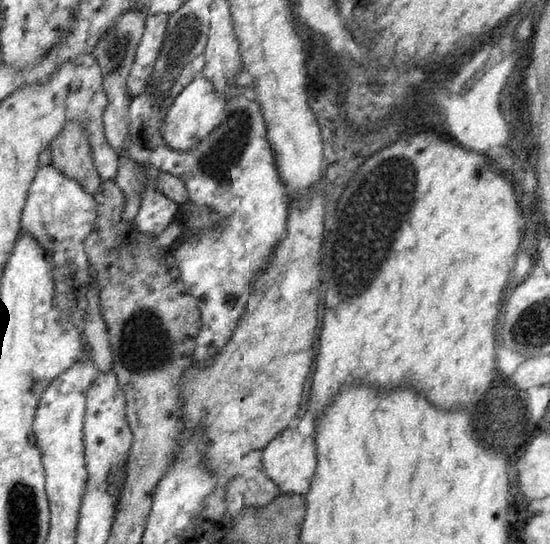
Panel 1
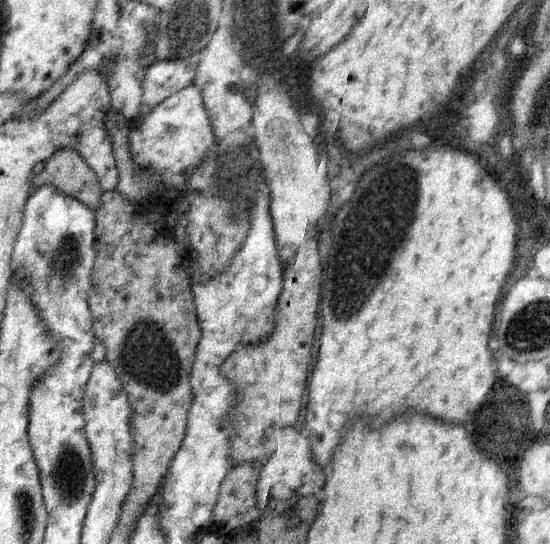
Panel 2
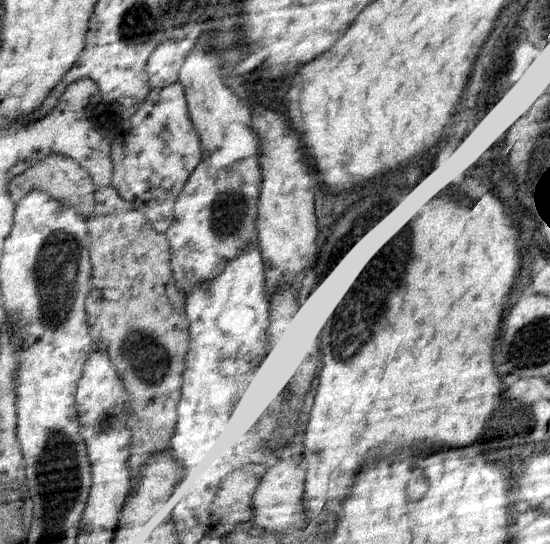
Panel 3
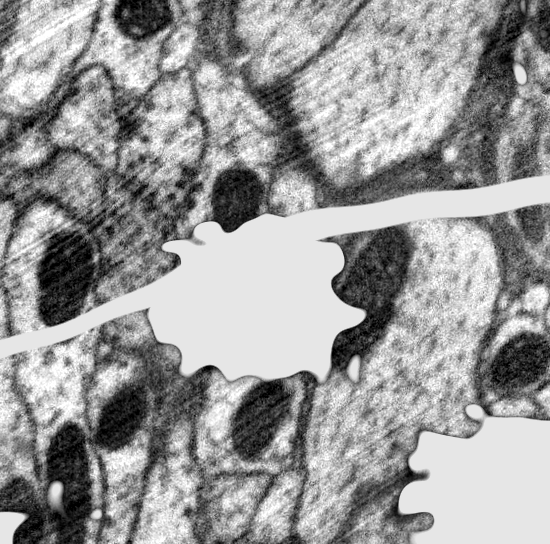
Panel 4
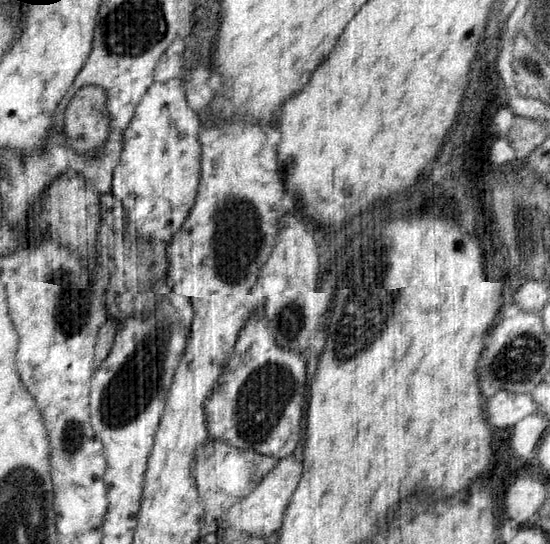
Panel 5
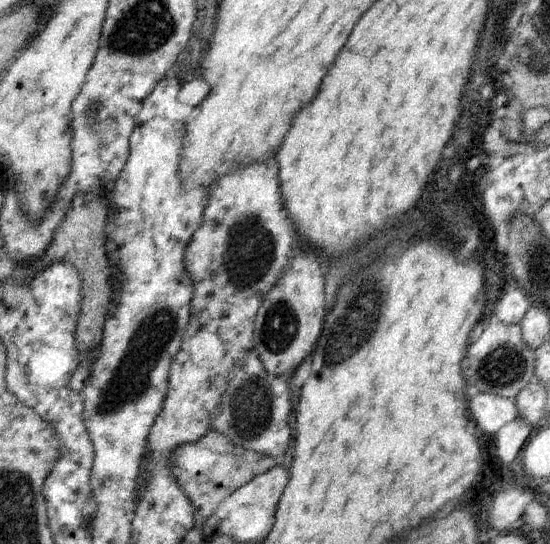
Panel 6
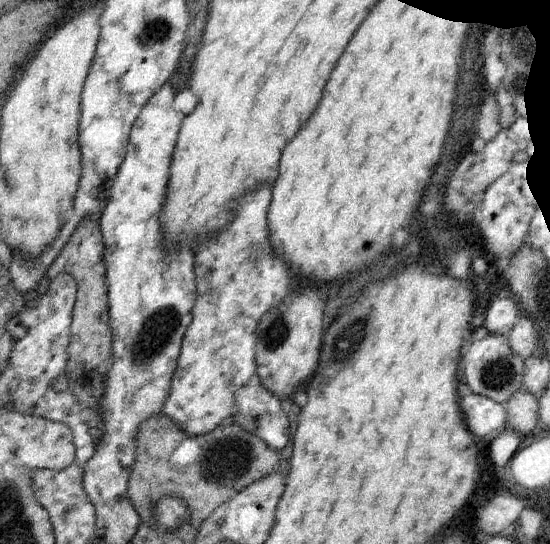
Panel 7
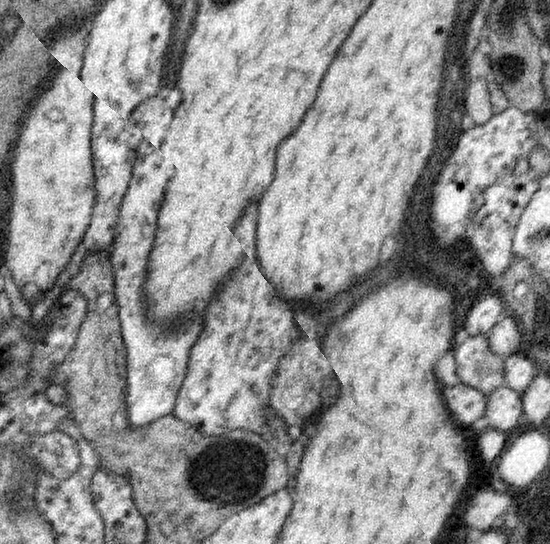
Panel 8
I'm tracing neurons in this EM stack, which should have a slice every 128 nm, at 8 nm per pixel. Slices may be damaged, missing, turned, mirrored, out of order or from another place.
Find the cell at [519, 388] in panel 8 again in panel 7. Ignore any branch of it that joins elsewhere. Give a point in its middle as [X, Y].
[538, 369]

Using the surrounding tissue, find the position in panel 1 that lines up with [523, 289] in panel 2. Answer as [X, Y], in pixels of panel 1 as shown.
[520, 293]

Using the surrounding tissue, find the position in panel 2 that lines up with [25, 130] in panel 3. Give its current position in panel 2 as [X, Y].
[33, 136]

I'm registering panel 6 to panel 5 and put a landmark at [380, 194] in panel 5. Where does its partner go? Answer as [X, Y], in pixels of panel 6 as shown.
[388, 194]

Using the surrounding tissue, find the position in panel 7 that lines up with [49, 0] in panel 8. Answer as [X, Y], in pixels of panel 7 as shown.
[56, 10]

